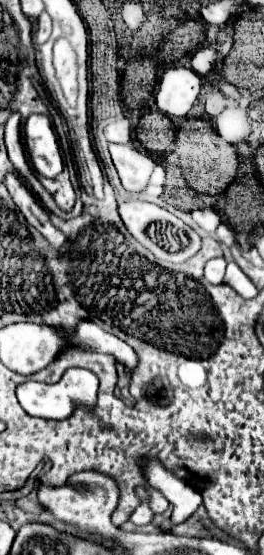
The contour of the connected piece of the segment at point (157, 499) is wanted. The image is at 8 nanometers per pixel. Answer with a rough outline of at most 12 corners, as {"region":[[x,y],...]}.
{"region":[[156,489],[150,491],[154,513],[166,511],[166,497]]}

